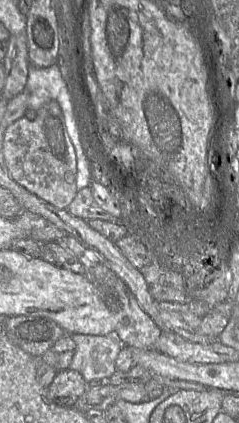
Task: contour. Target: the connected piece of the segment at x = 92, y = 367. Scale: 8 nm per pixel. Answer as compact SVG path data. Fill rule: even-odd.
M67 335L71 335L76 343L69 369L82 374L87 383L93 379L107 380L113 374L116 357L125 346L115 336Z

